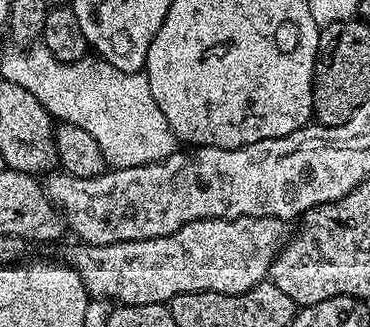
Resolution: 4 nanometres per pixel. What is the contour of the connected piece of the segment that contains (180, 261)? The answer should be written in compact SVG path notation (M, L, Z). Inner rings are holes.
M272 217L201 219L176 229L176 233L144 241L126 241L112 245L92 245L74 241L71 247L63 249L60 259L73 271L80 273L80 281L84 281L84 289L91 299L109 301L123 307L169 304L170 300L184 293L211 291L239 295L251 291L257 283L263 282L269 276L270 266L288 238L286 227L287 224L283 220Z

